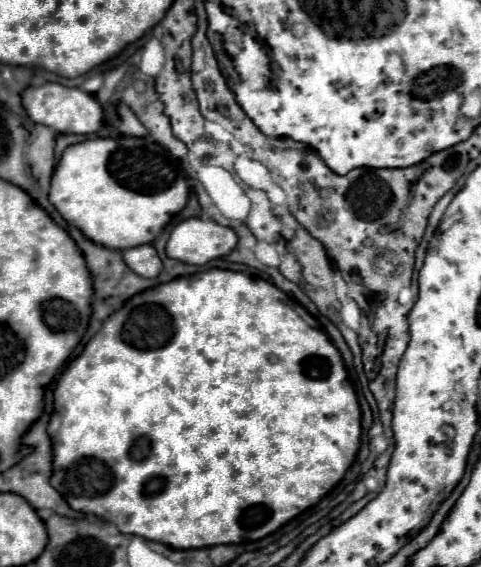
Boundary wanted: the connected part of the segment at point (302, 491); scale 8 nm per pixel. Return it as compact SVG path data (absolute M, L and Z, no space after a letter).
M208 269L156 285L128 299L122 309L104 321L82 355L62 373L62 381L58 379L58 387L54 389L54 413L48 425L54 447L54 475L50 483L62 493L72 509L102 517L104 521L114 523L120 533L138 535L174 549L258 541L316 505L336 485L334 475L346 471L358 453L362 431L360 419L360 405L348 381L340 351L300 303L266 279L228 269Z

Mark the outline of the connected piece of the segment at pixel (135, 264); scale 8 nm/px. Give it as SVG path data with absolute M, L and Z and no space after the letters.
M140 245L140 247L126 249L122 255L126 259L126 265L142 277L156 277L162 271L162 261L152 245Z

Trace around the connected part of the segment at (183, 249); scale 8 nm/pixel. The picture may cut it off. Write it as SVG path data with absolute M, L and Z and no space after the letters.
M186 219L170 233L166 253L172 259L190 265L204 265L210 259L228 255L238 243L230 227L222 227L212 219Z

